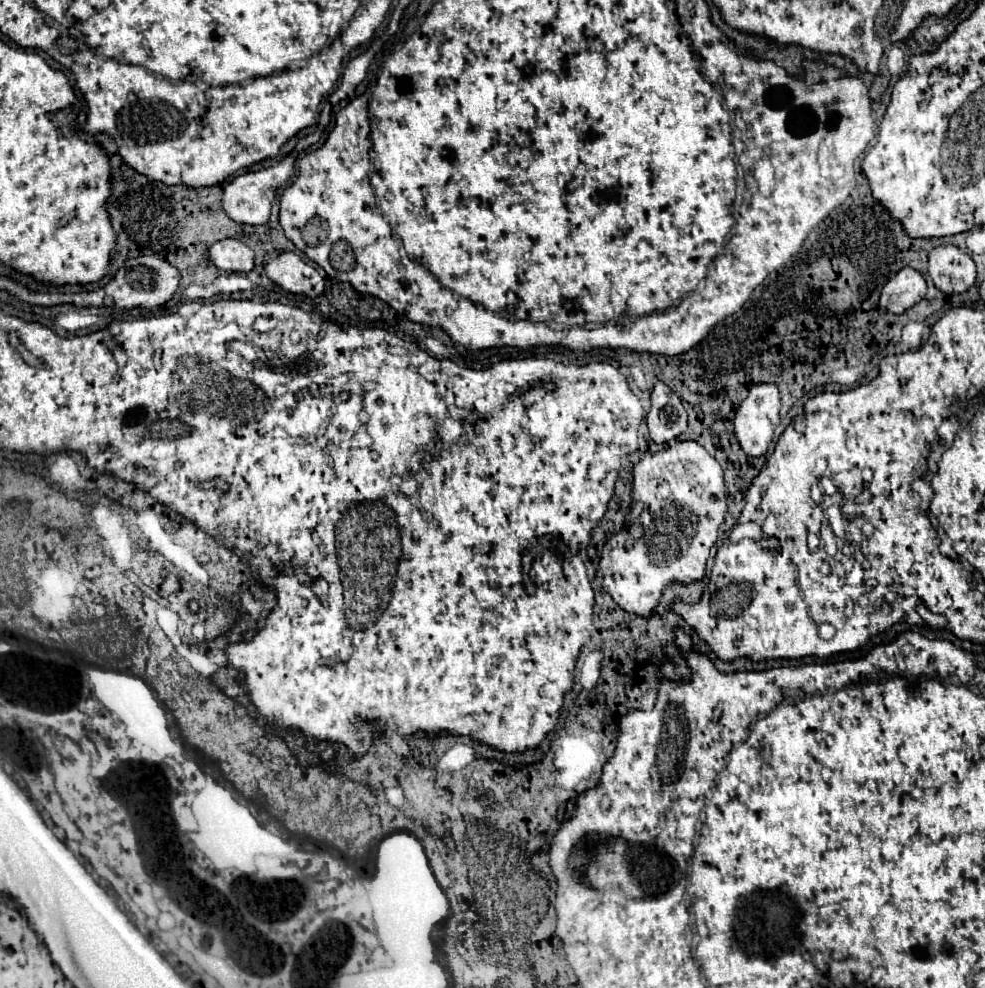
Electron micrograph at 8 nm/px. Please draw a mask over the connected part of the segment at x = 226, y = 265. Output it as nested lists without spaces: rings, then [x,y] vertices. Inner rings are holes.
[[[221,239],[211,245],[211,261],[223,271],[247,273],[253,269],[253,251],[237,239]]]

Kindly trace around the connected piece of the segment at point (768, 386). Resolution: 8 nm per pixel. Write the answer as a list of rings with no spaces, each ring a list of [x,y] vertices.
[[[759,383],[749,389],[747,399],[739,405],[733,419],[735,437],[749,457],[767,453],[779,423],[779,409],[781,395],[775,383]]]

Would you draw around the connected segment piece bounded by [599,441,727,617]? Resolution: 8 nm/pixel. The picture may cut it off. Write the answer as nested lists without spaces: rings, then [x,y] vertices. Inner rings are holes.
[[[677,441],[669,449],[649,455],[633,467],[633,499],[643,503],[643,511],[637,517],[637,523],[643,525],[643,537],[631,549],[625,549],[623,533],[621,543],[617,543],[617,539],[607,543],[603,547],[599,569],[603,573],[605,591],[621,609],[649,617],[663,589],[671,581],[691,583],[705,577],[705,563],[709,559],[709,551],[717,541],[719,525],[723,523],[727,513],[723,469],[715,461],[715,457],[709,455],[707,449],[701,447],[697,441]]]

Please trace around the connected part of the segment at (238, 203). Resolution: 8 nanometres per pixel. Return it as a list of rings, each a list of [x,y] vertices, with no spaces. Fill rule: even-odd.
[[[301,143],[281,163],[267,167],[267,169],[261,169],[261,171],[247,171],[243,175],[237,175],[231,183],[227,183],[223,189],[223,209],[225,209],[227,217],[231,217],[231,219],[235,219],[235,223],[243,223],[243,225],[267,223],[269,215],[271,215],[271,205],[275,201],[275,195],[277,195],[277,189],[291,177],[299,149],[301,149]]]

